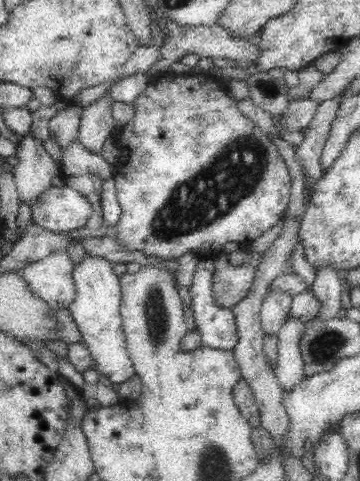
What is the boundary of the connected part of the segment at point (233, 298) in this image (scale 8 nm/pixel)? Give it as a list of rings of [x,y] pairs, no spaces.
[[[223,254],[215,256],[215,281],[213,283],[214,301],[221,307],[233,307],[241,301],[253,284],[256,268],[261,261],[259,255],[252,255],[251,263],[234,267]]]

